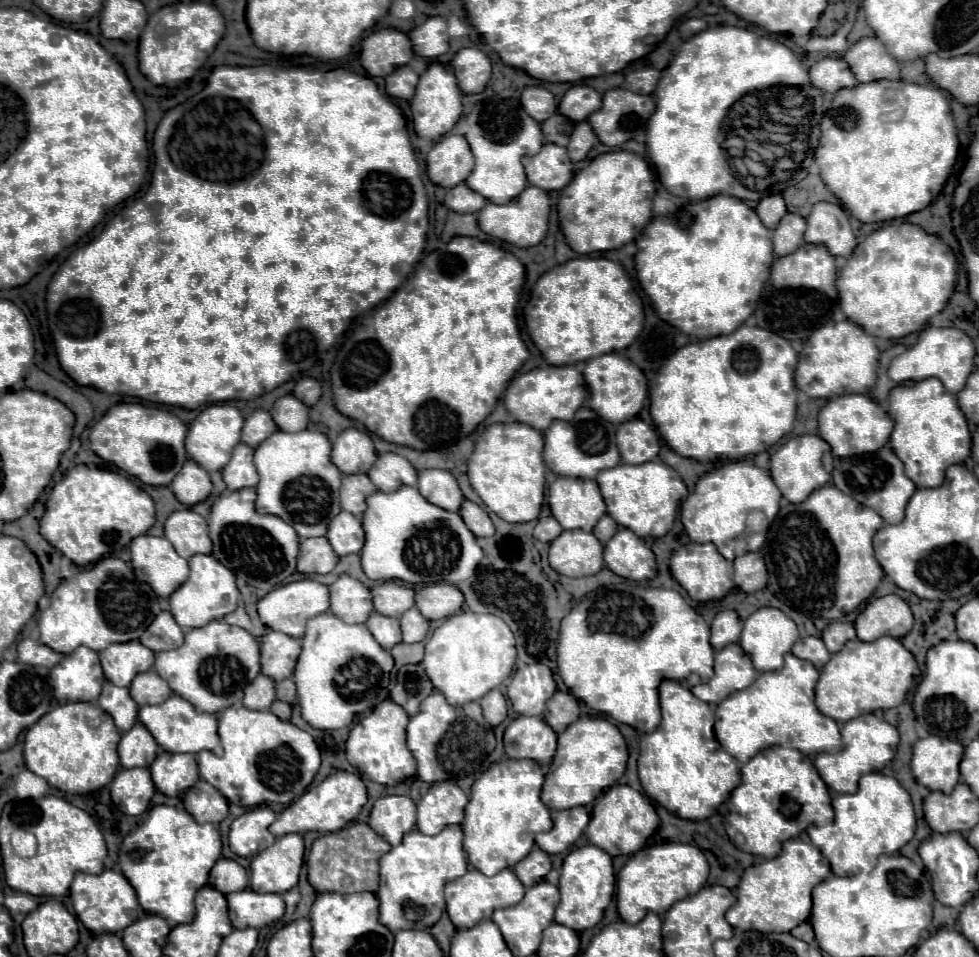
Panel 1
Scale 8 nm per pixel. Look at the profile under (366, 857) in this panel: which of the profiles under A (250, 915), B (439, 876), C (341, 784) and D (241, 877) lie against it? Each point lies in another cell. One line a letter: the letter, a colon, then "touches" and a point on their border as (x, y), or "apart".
A: apart
B: touches (378, 868)
C: touches (340, 828)
D: apart

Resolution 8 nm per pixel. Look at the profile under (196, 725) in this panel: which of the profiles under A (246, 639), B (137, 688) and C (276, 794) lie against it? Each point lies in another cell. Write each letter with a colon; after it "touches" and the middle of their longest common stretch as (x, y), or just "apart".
A: touches (193, 705)
B: touches (156, 703)
C: touches (218, 739)

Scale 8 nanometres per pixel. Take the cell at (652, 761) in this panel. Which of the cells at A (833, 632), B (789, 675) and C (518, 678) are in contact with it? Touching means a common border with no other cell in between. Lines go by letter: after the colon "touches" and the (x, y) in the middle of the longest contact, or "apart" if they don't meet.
A: apart
B: touches (727, 751)
C: apart

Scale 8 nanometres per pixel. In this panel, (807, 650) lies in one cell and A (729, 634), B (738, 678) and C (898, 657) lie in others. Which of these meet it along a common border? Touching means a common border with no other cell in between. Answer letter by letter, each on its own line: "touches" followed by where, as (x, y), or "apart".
A: apart
B: apart
C: touches (826, 662)

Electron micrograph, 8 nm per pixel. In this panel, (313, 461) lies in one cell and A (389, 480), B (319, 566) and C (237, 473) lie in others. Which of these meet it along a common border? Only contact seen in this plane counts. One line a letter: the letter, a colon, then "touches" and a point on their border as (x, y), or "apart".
A: apart
B: touches (313, 536)
C: touches (255, 467)

